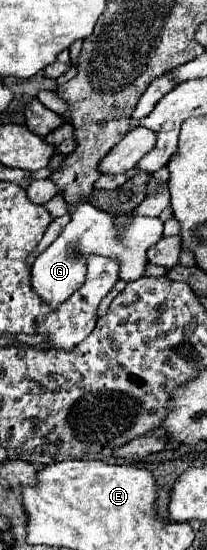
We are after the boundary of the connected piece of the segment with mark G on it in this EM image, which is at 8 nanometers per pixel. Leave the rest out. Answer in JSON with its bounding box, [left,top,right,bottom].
[31,204,163,306]

